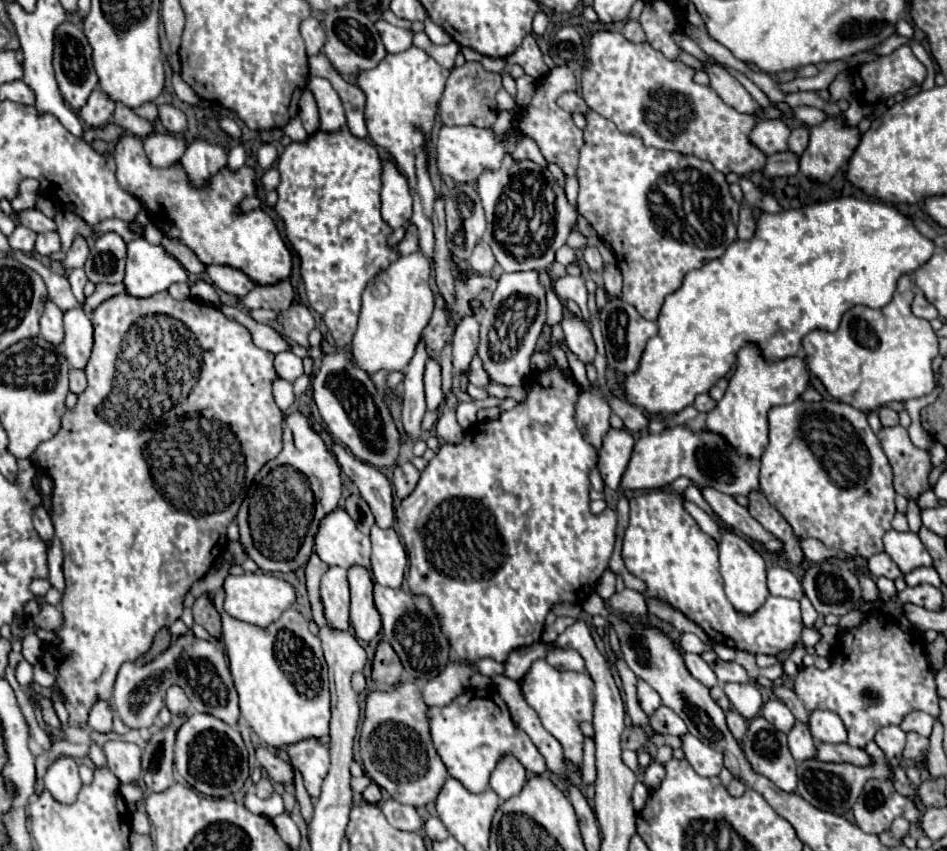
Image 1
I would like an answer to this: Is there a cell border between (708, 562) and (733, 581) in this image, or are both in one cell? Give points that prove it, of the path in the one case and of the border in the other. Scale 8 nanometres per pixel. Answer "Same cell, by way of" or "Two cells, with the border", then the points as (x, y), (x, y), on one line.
Two cells, with the border (719, 545), (719, 571), (722, 575), (725, 593), (730, 604), (740, 614), (751, 616), (765, 604), (769, 595)

